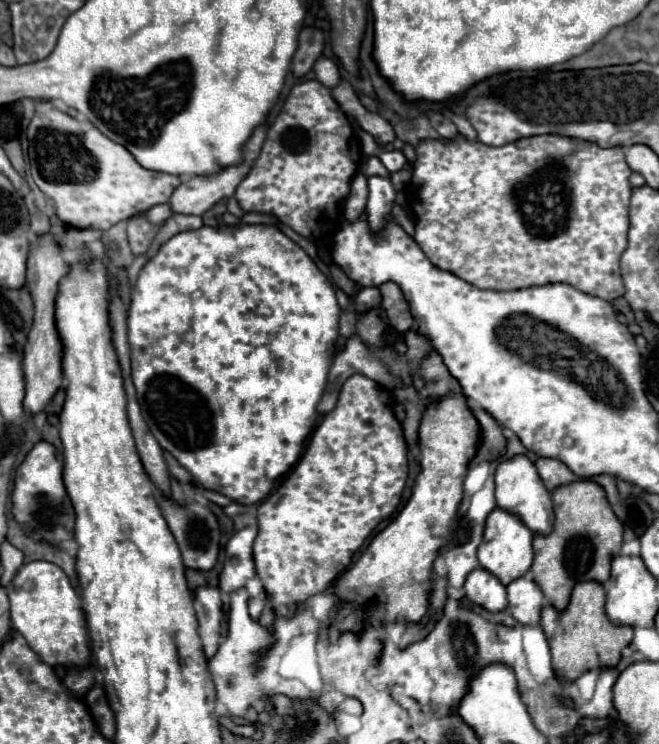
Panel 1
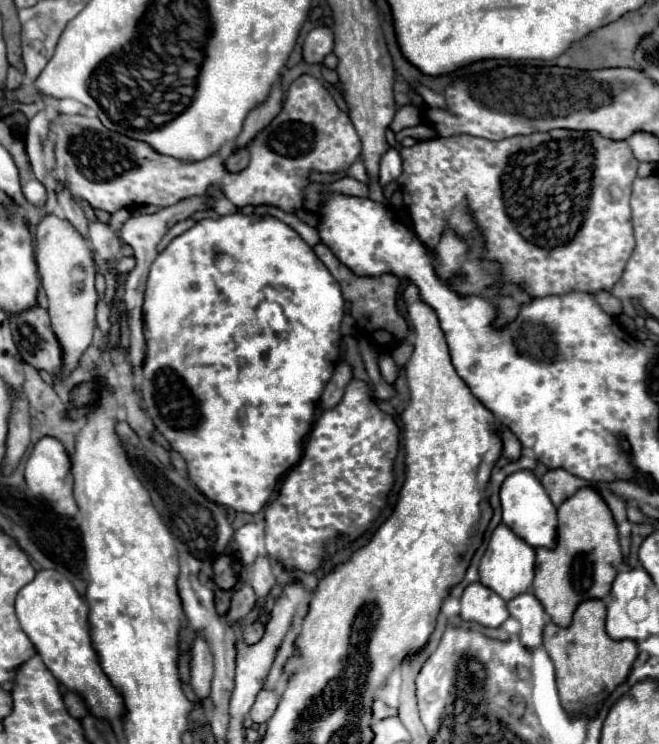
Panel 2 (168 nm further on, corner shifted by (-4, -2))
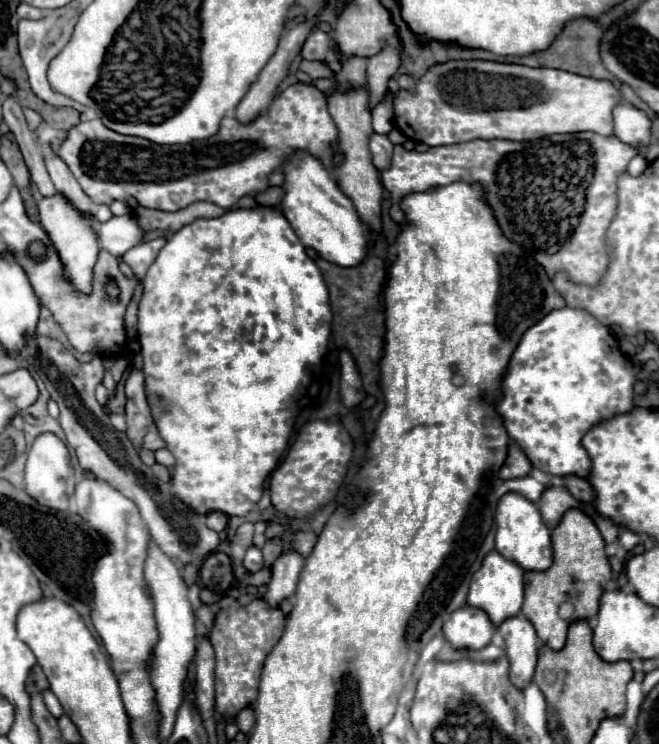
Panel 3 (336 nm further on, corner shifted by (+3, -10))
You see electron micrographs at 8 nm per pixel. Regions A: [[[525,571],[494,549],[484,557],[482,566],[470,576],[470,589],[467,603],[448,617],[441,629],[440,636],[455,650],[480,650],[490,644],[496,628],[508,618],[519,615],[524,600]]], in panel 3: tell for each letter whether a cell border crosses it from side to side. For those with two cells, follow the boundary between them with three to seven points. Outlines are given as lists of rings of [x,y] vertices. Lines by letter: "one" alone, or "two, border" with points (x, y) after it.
A: two, border (466, 603), (479, 607), (495, 628)

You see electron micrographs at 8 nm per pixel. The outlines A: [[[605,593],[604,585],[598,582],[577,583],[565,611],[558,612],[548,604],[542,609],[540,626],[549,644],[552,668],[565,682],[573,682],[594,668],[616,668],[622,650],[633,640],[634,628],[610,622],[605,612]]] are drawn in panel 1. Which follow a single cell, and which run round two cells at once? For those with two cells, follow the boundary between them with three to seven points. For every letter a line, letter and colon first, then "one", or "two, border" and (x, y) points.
A: one

